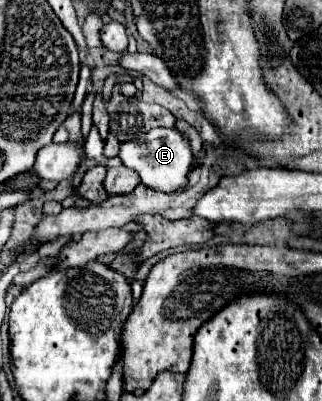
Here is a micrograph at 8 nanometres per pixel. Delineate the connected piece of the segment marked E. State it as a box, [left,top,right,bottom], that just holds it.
[119,128,193,192]

